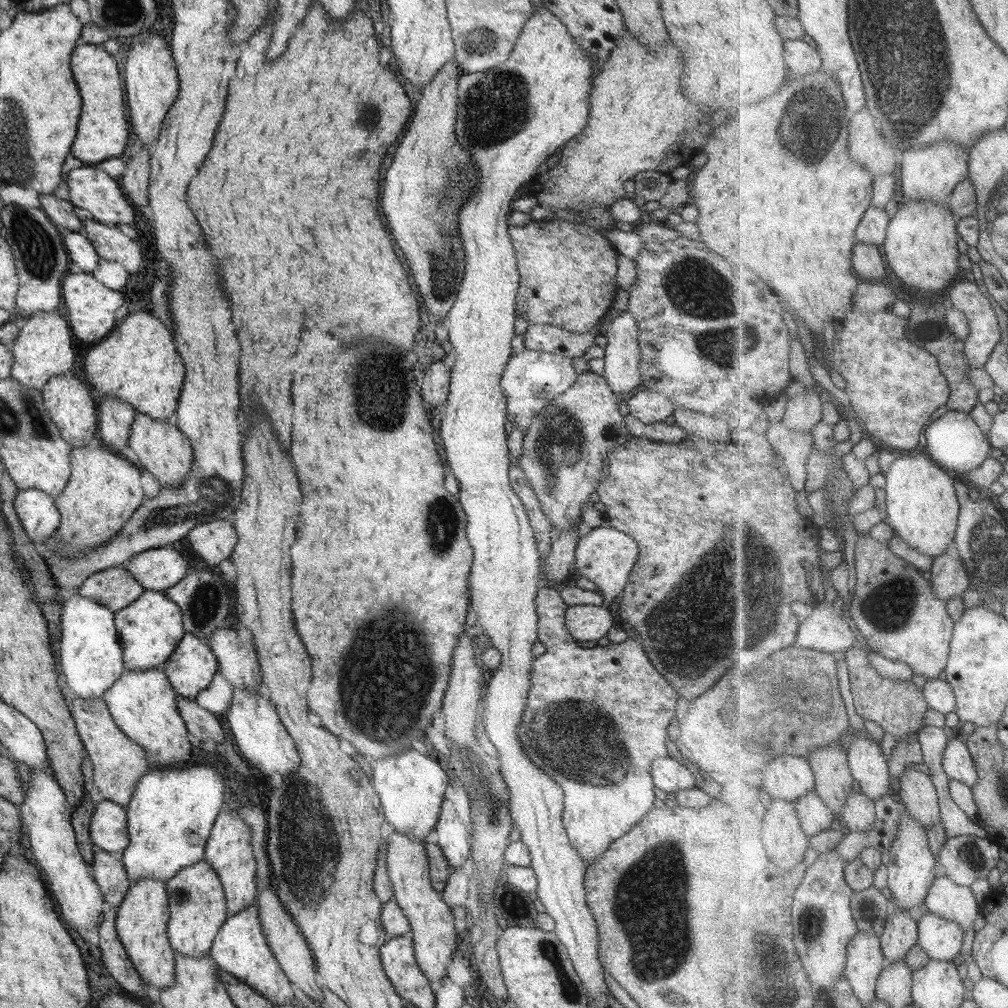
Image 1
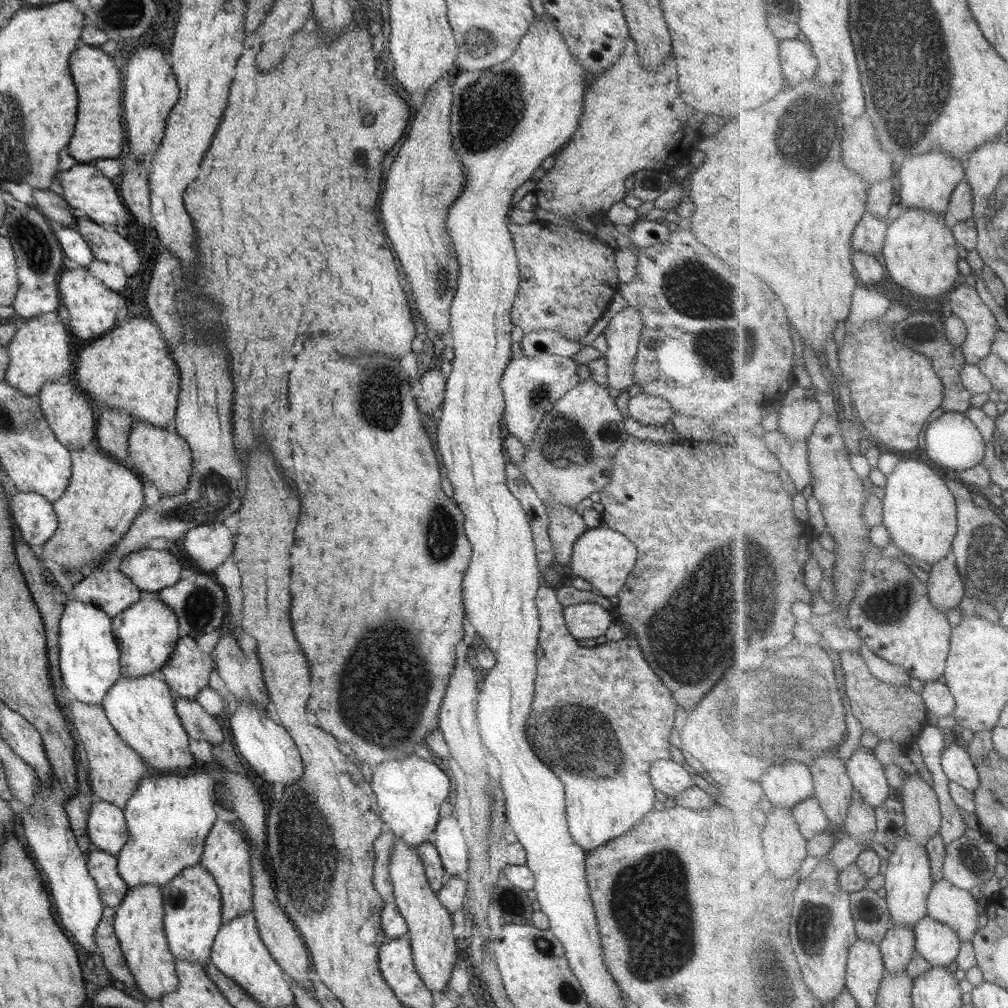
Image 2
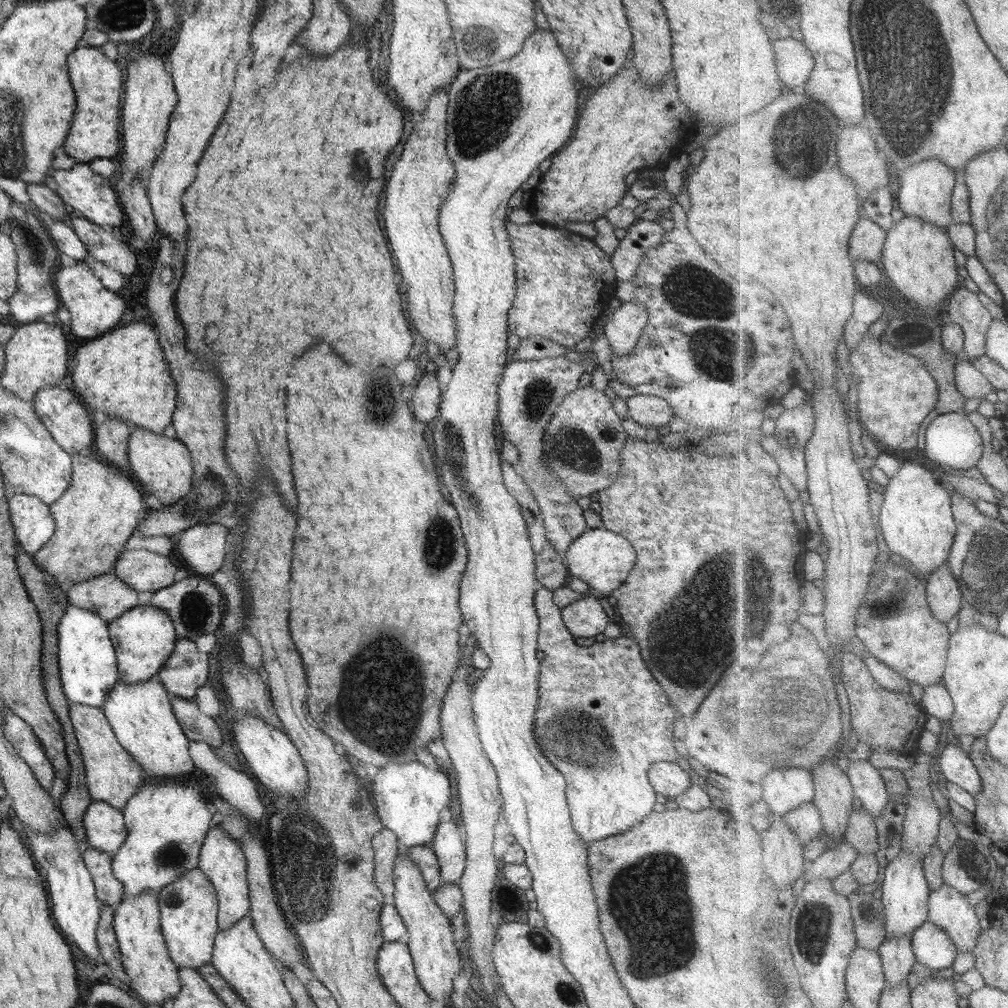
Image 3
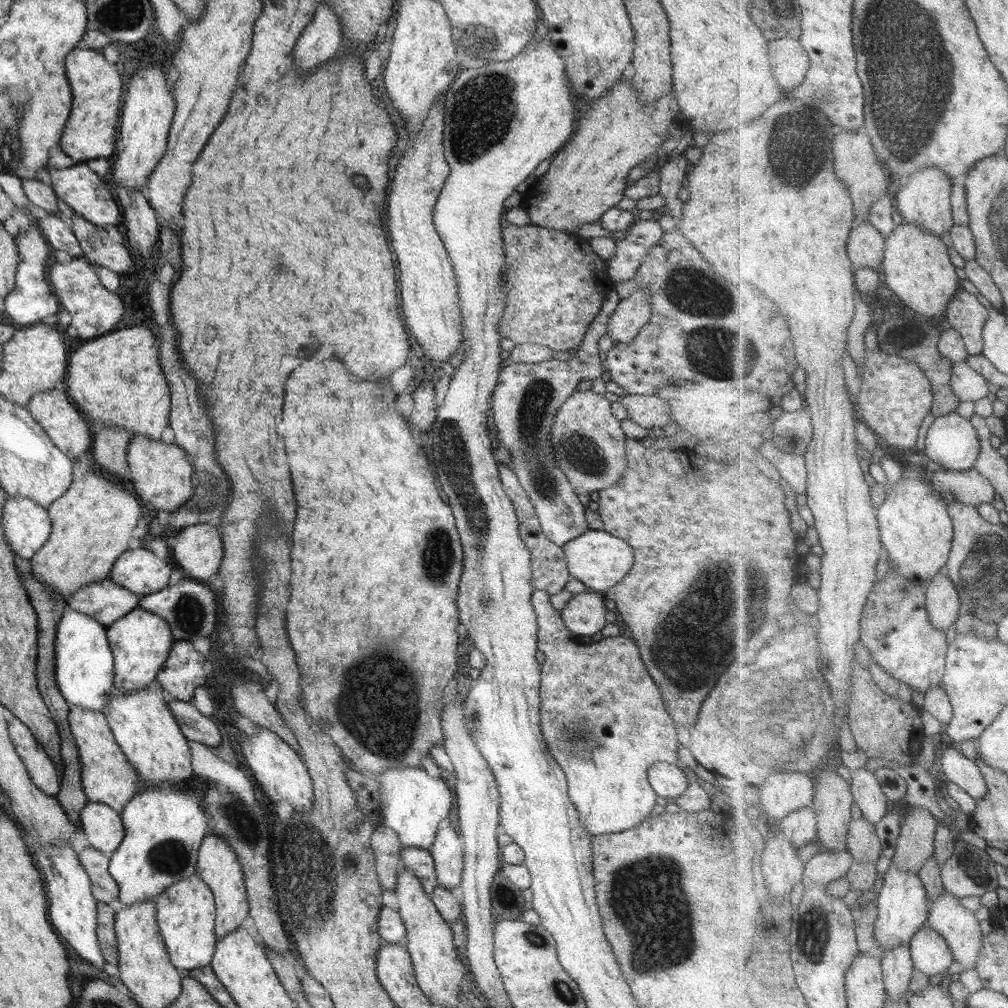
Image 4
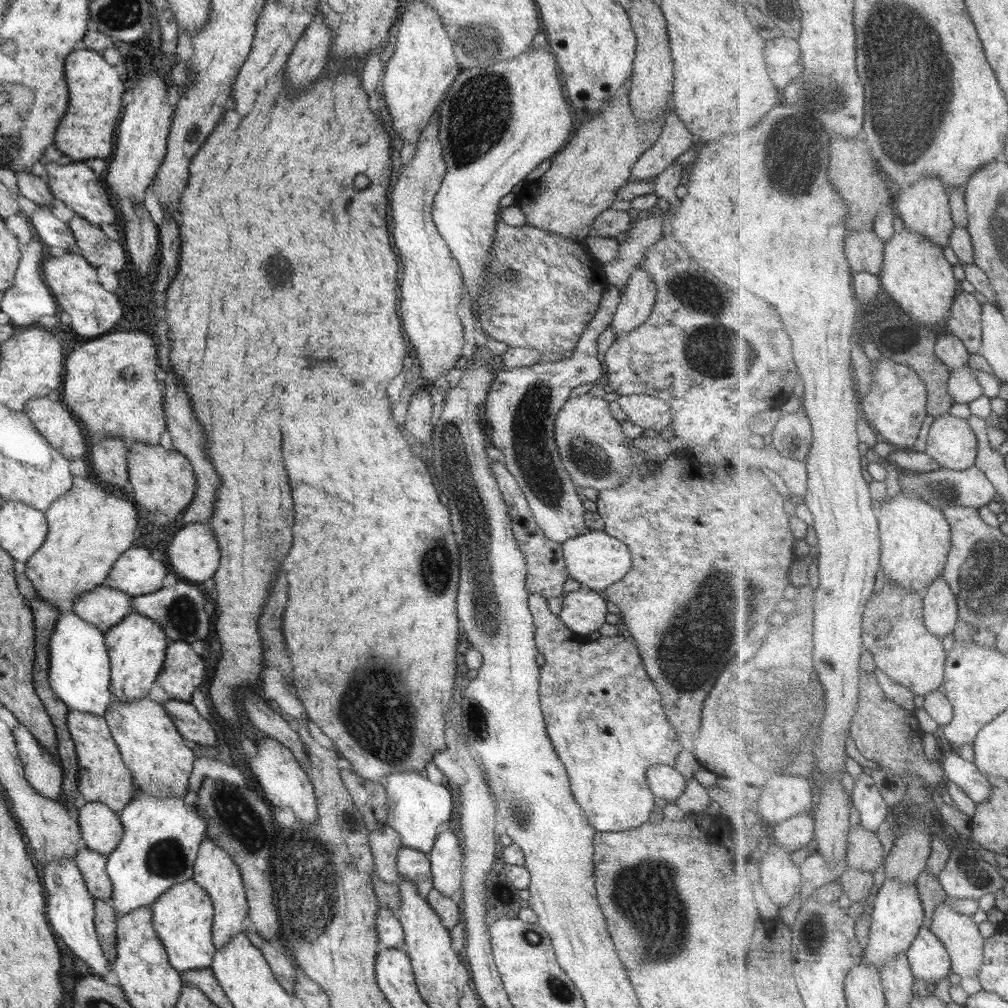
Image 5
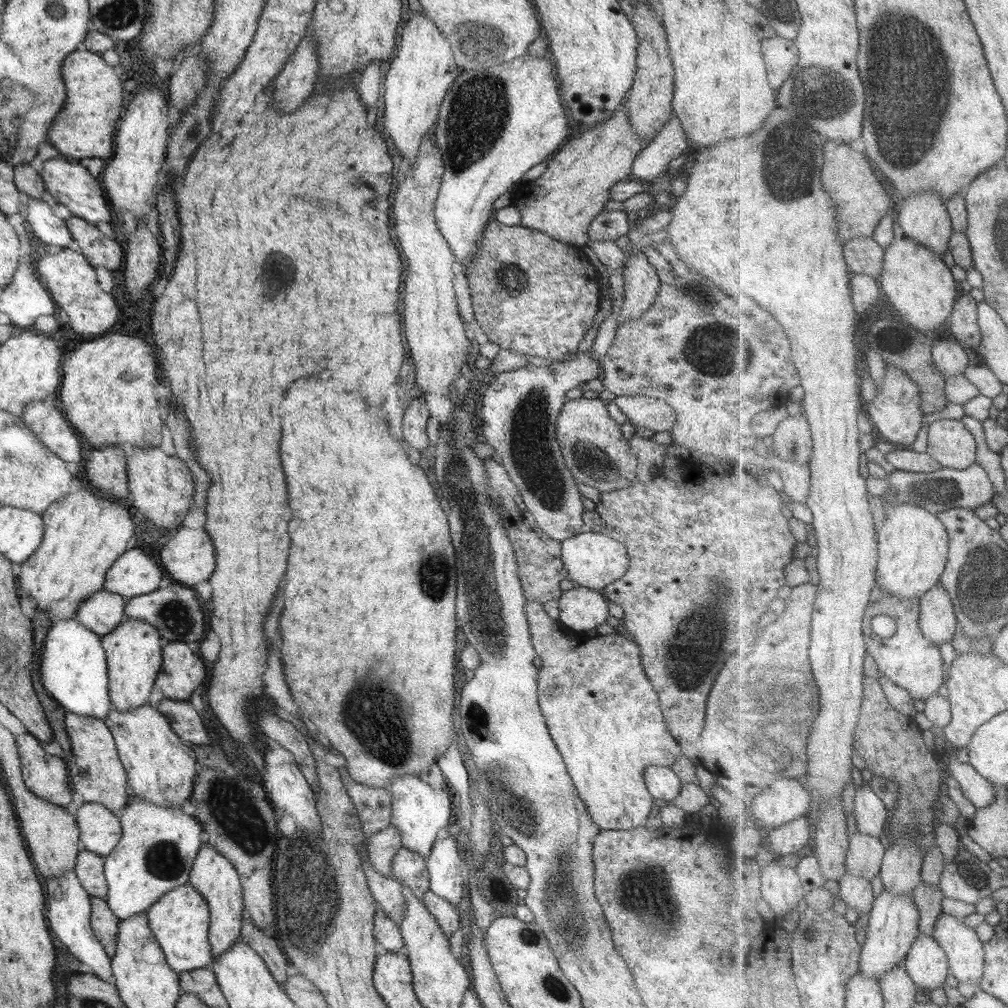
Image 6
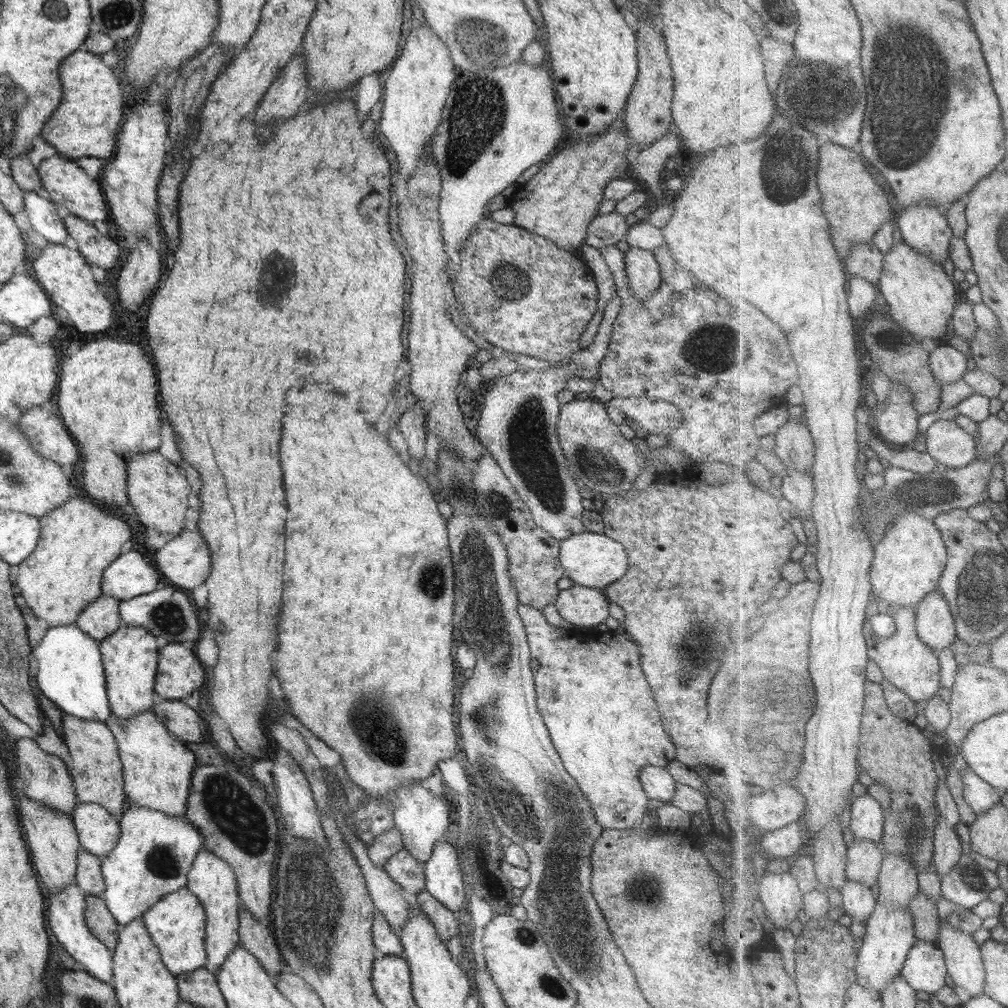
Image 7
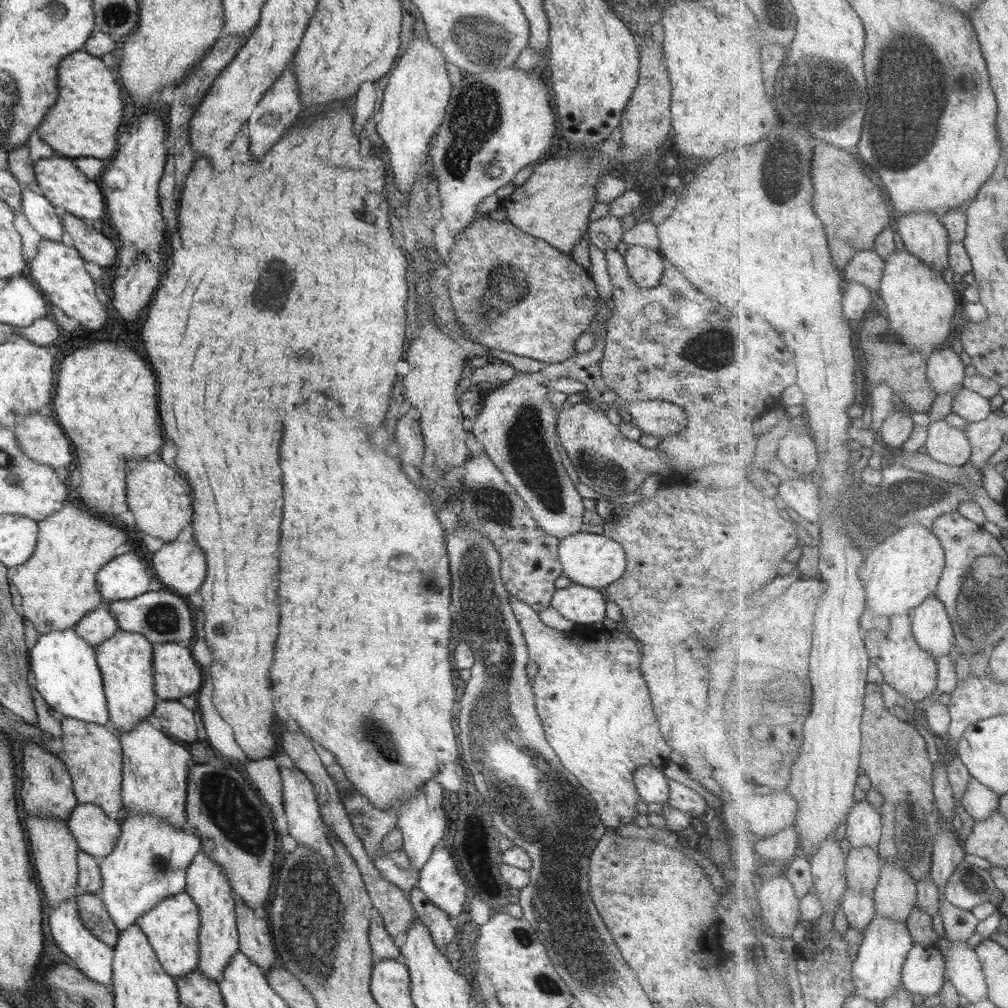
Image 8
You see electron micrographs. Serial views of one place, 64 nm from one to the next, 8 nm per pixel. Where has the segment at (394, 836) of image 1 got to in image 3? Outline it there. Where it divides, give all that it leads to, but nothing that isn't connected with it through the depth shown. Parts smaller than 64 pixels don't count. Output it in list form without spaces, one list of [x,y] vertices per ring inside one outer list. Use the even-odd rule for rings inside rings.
[[[399,845],[399,857],[393,870],[395,903],[393,904],[407,928],[405,941],[413,959],[420,986],[434,1001],[435,1006],[451,1004],[454,976],[462,970],[458,948],[454,945],[452,925],[444,911],[435,903],[433,893],[426,886],[423,874],[415,862],[407,858],[408,848]]]

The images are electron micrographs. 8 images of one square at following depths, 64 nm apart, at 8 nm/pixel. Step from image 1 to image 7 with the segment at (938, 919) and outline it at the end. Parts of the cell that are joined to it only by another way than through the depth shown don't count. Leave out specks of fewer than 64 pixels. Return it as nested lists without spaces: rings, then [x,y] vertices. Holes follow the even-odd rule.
[[[919,939],[912,949],[903,971],[916,990],[930,995],[940,992],[948,982],[949,964],[947,955],[939,942]]]

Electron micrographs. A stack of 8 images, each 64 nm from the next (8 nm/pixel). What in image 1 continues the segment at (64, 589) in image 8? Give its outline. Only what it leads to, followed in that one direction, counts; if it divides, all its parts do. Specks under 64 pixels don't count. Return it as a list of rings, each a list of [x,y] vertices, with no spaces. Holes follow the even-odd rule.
[[[74,446],[70,451],[71,474],[66,488],[55,498],[56,506],[60,511],[60,524],[57,528],[57,538],[65,542],[65,549],[59,550],[61,556],[73,556],[84,548],[98,546],[112,540],[124,528],[128,519],[145,499],[141,481],[141,472],[133,458],[122,458],[119,454],[103,448],[85,448]]]

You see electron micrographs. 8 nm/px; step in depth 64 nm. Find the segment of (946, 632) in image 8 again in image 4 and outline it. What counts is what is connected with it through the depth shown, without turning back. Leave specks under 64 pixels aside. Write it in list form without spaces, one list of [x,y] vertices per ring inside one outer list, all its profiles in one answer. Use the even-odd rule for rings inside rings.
[[[947,571],[931,581],[927,607],[931,611],[931,621],[940,630],[950,630],[964,614],[960,591]]]

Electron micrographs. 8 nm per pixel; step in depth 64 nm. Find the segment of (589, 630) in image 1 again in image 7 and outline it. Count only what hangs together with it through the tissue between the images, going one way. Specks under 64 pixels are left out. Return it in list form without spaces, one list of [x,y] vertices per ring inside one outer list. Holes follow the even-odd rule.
[[[574,585],[561,590],[553,604],[572,627],[593,627],[609,616],[610,601],[600,590]]]

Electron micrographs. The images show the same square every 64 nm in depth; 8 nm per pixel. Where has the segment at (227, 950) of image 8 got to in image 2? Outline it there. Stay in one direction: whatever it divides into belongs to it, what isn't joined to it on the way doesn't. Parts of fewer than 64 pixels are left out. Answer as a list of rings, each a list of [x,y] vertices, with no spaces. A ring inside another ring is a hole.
[[[216,821],[204,842],[200,864],[214,877],[219,886],[222,901],[222,925],[252,909],[251,858],[246,834],[236,831],[233,822]]]

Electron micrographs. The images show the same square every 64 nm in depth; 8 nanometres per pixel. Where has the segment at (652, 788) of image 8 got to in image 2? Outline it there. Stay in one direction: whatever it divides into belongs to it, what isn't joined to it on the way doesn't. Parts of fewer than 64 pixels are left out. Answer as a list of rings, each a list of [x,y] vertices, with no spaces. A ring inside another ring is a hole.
[[[661,760],[654,762],[649,770],[651,783],[656,790],[660,790],[666,796],[675,796],[694,786],[693,778],[683,765],[676,764],[673,760]]]

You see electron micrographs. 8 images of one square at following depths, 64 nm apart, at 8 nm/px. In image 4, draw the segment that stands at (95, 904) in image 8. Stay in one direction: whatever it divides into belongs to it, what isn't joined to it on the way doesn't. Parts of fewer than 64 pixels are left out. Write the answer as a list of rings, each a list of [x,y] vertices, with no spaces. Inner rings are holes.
[[[97,901],[97,939],[106,963],[118,966],[114,905]]]

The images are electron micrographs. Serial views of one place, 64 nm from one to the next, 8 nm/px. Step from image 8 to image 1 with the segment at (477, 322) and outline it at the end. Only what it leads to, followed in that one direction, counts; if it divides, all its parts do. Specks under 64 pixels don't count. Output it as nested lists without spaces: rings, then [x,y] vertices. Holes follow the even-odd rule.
[[[591,204],[590,208],[576,214],[582,218],[582,223],[570,223],[561,219],[532,220],[527,225],[508,228],[512,246],[516,249],[516,268],[520,276],[515,314],[525,314],[529,325],[551,324],[572,333],[590,333],[613,306],[614,297],[620,288],[617,283],[619,252],[608,241],[608,232],[618,230],[616,221],[612,219],[610,207],[604,204]]]

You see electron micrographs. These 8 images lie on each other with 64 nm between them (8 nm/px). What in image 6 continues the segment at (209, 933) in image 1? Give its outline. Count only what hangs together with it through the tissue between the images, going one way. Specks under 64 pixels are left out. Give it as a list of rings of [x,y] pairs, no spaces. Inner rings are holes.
[[[190,884],[176,886],[163,894],[147,911],[150,930],[160,945],[168,967],[182,973],[198,968],[209,968],[213,962],[208,942],[210,911],[206,899]]]

